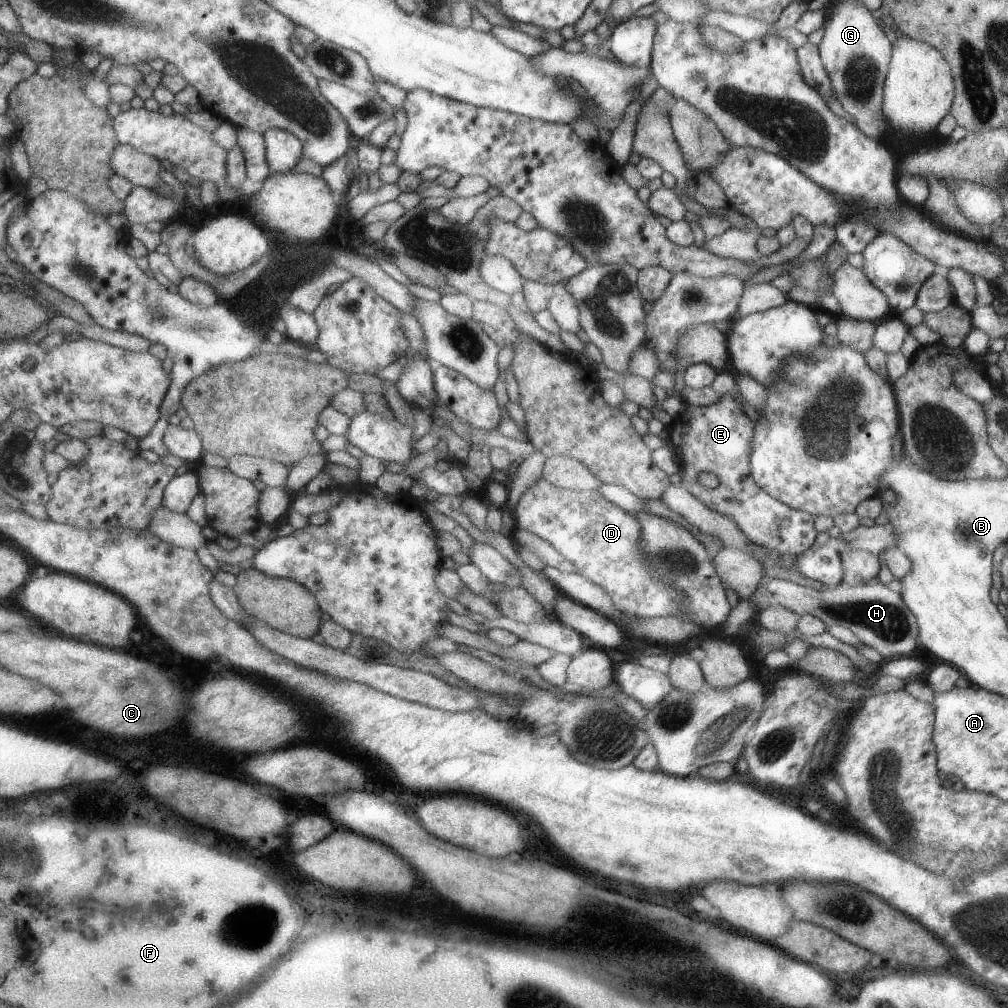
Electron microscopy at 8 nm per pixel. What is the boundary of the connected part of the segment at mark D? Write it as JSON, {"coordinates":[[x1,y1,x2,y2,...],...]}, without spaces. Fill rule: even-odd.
{"coordinates":[[543,478,525,492,513,512,517,528,533,532,551,544,563,558,577,567,577,573,602,586,613,604,625,615,637,618,669,617,680,607,682,595,669,588,669,585,653,579,652,573,648,573,646,566,642,564,638,548,640,522,635,516,629,515,627,511,602,498,597,490,562,489]]}

